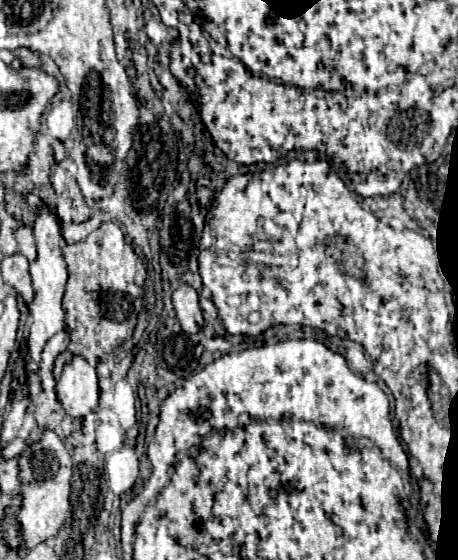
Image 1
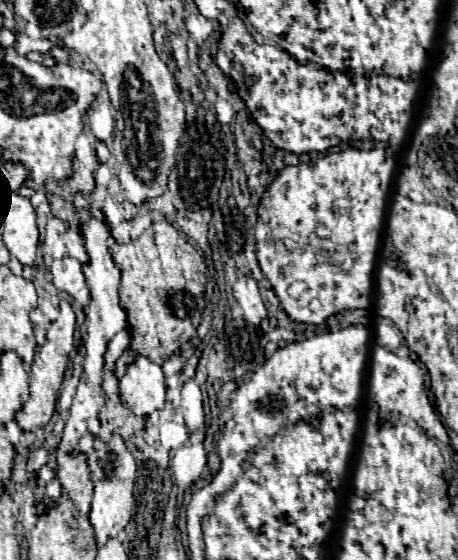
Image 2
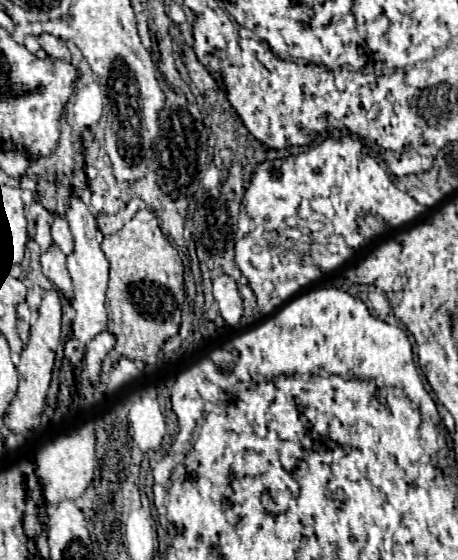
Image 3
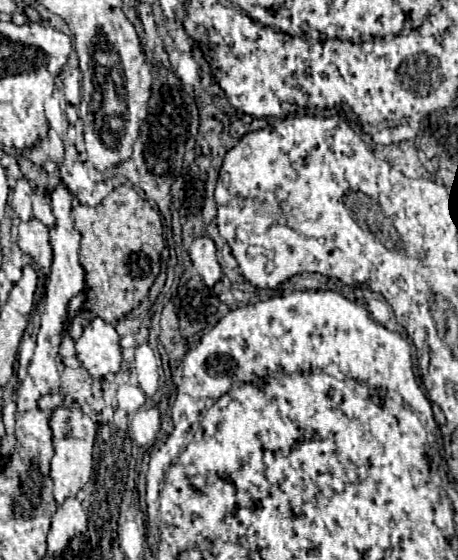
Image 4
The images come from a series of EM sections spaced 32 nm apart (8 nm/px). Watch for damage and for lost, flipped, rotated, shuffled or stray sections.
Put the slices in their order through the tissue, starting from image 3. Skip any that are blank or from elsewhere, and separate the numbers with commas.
3, 1, 2, 4

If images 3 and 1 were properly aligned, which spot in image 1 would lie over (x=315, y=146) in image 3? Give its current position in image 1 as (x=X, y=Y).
(x=281, y=162)

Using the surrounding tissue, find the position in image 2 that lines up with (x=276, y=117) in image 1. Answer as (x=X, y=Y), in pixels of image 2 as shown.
(x=326, y=104)

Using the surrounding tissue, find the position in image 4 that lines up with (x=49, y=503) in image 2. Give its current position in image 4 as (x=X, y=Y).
(x=5, y=462)

